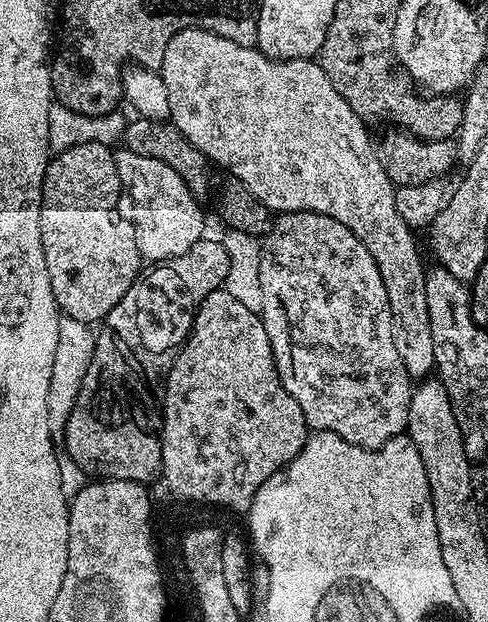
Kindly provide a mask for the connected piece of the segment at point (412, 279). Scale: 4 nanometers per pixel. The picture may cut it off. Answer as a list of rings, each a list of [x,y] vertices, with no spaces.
[[[188,27],[169,39],[161,74],[169,93],[170,122],[193,147],[204,153],[208,162],[228,169],[226,172],[239,180],[266,209],[276,214],[310,209],[313,213],[329,215],[365,243],[381,271],[385,295],[389,295],[397,355],[401,355],[401,363],[405,363],[405,371],[411,378],[426,378],[430,374],[427,372],[435,369],[433,327],[429,327],[429,303],[425,303],[427,269],[415,242],[416,234],[397,211],[396,182],[389,179],[376,142],[367,134],[368,126],[341,99],[318,60],[276,61],[258,48],[233,43],[233,39],[212,33],[210,28]]]

